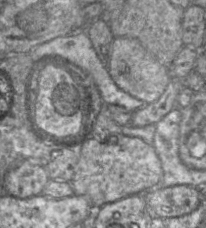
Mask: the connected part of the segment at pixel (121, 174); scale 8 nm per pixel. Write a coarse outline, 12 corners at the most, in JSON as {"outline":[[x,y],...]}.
{"outline":[[122,133],[76,148],[71,185],[93,209],[162,179],[152,145]]}

